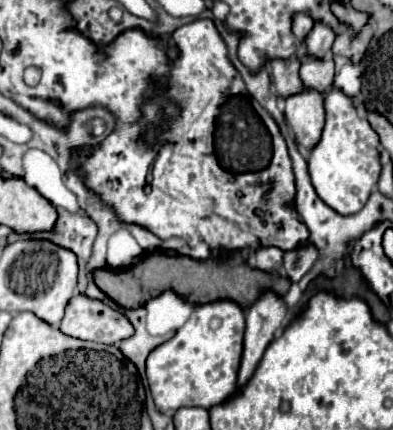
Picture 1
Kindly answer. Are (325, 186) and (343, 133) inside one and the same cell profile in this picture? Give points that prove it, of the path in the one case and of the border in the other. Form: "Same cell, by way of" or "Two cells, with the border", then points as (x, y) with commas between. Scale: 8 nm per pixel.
Same cell, by way of (325, 182), (329, 169), (333, 156)

